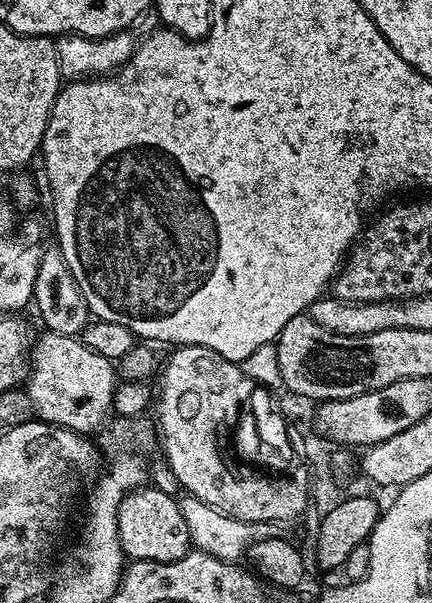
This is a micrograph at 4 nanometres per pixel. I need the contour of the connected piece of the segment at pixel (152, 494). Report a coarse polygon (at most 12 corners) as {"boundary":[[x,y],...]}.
{"boundary":[[141,487],[122,499],[125,558],[177,561],[190,551],[180,502]]}

